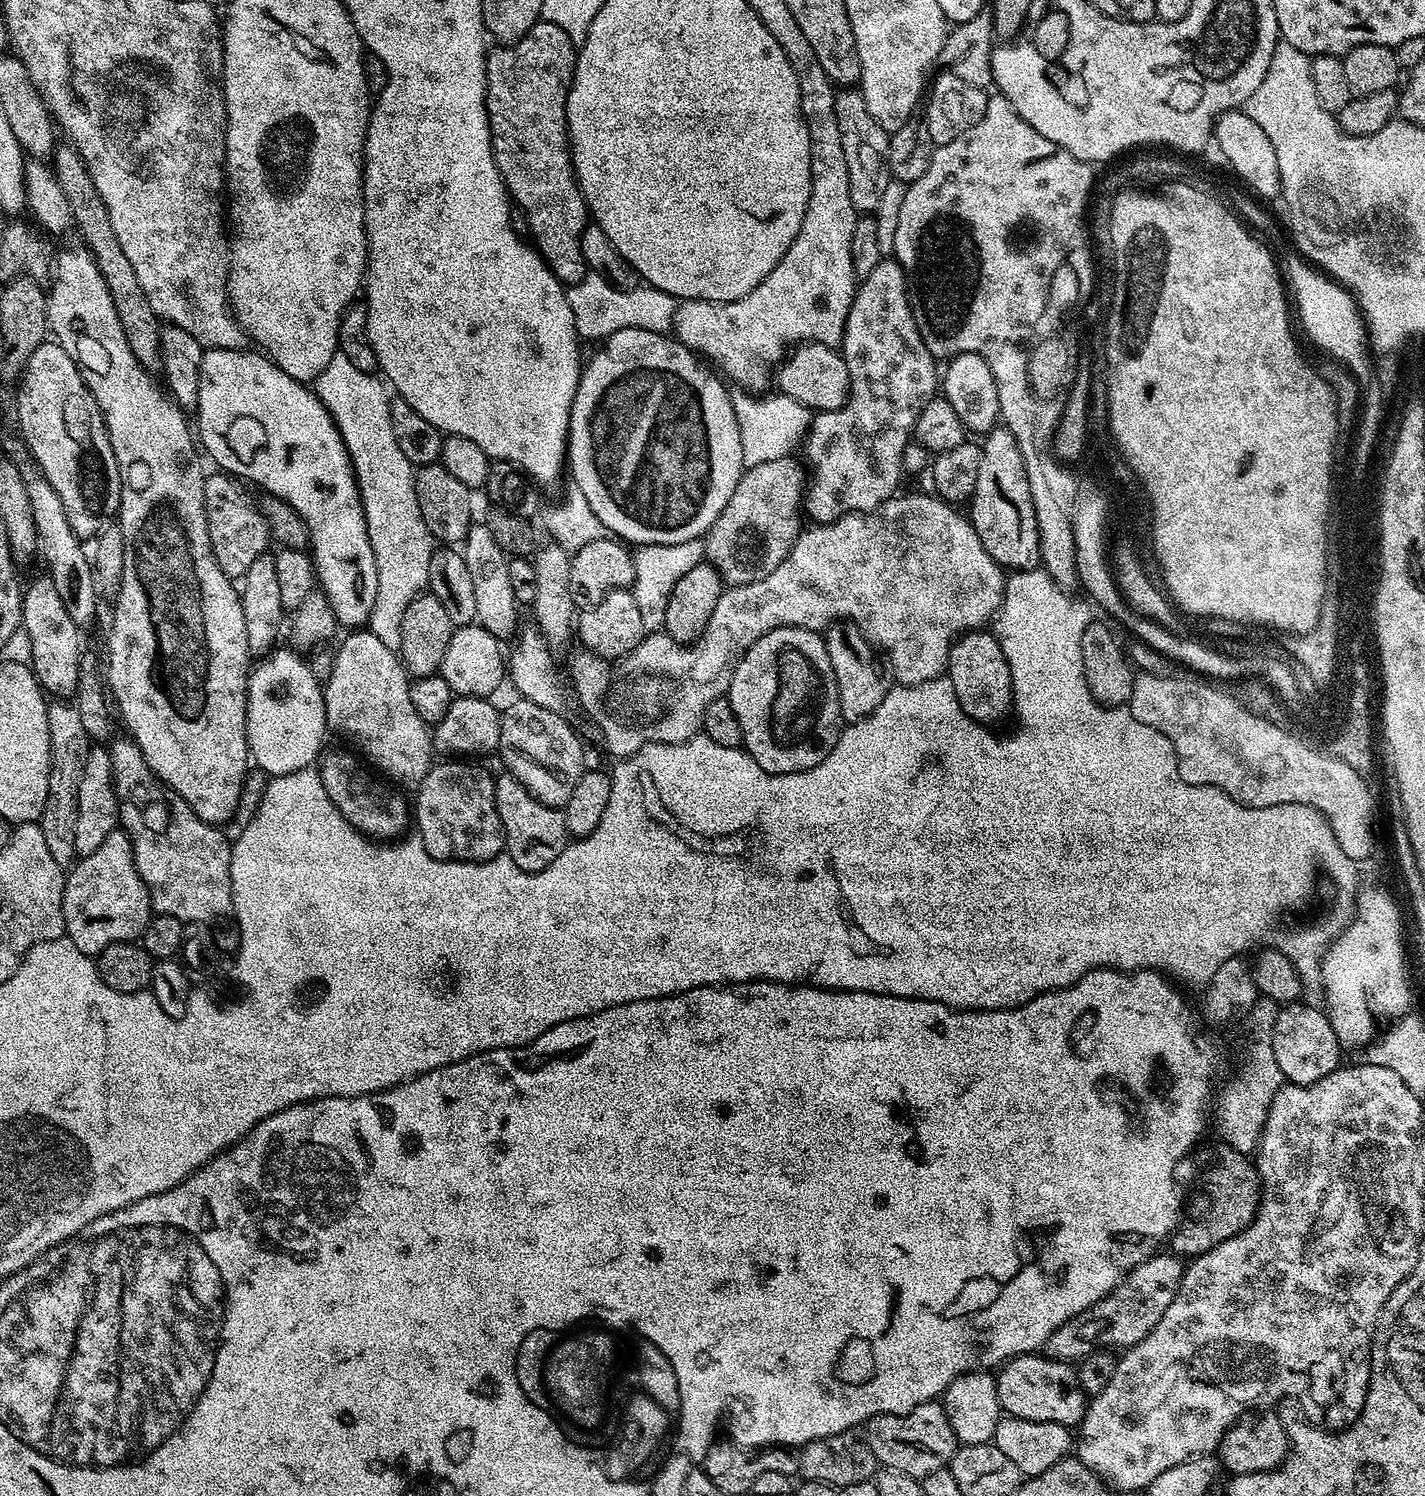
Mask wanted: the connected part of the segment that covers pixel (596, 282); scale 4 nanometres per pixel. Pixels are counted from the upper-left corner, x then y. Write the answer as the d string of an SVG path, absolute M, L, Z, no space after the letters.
M589 271L578 284L567 289L570 310L574 310L576 335L585 341L603 341L618 330L637 328L651 332L671 333L674 328L678 301L676 297L651 286L639 288L615 288L597 272Z

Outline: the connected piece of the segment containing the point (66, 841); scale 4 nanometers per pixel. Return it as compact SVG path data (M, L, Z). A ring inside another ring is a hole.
M56 698L49 703L48 725L50 726L50 782L38 823L43 836L46 837L46 846L50 846L50 854L54 854L54 862L68 866L77 859L74 833L78 823L78 782L86 766L88 751L94 747L94 744L88 739L75 703L67 699Z

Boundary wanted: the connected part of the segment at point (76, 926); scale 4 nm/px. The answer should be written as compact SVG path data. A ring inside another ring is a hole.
M117 826L103 840L102 846L94 850L94 854L79 857L71 865L64 881L64 931L67 939L72 940L80 952L95 958L99 956L102 949L114 942L139 941L143 937L146 926L152 921L153 915L152 899L148 888L134 866L132 840L125 834L123 828Z

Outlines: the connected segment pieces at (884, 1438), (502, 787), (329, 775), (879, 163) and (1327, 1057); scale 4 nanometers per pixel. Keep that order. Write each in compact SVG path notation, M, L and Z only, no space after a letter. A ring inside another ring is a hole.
M940 1402L920 1404L904 1416L874 1416L867 1421L862 1435L868 1441L877 1465L917 1478L949 1467L958 1447L956 1435L950 1430L950 1422Z
M510 774L503 775L496 776L494 798L498 806L498 818L502 818L506 855L514 862L514 866L527 872L540 872L550 866L550 862L554 862L554 858L558 858L558 854L562 854L562 850L566 850L570 843L566 818L561 809L538 802L538 798L534 798L534 794L530 794L530 790L518 782L518 778Z
M327 752L323 753L318 764L320 777L328 791L327 795L334 802L334 806L338 806L346 822L350 822L350 826L354 826L357 832L362 832L377 842L392 842L403 837L410 828L409 797L407 800L402 794L403 791L397 790L379 775L371 776L360 765L359 755L356 757L348 752Z
M840 90L834 98L834 114L838 117L838 131L842 138L842 151L846 154L846 170L850 174L850 202L854 202L857 213L875 213L882 193L892 181L888 165L888 137L874 122L874 114L866 106L866 98L859 90Z
M1303 1002L1283 1005L1279 1011L1275 1013L1271 1038L1274 1062L1278 1062L1278 1070L1282 1070L1287 1083L1313 1084L1318 1082L1318 1078L1326 1078L1326 1074L1341 1067L1342 1046L1330 1026L1327 1011Z

